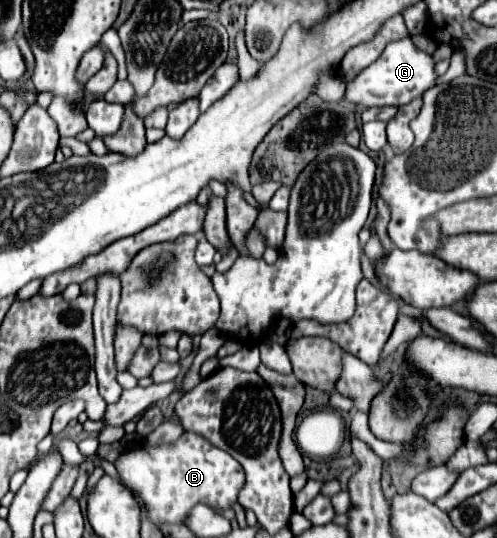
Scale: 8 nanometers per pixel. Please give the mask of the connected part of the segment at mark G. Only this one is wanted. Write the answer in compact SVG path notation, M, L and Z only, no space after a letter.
M410 36L392 42L386 46L382 56L372 62L368 68L364 68L354 80L346 86L346 100L360 104L364 108L370 106L404 106L410 104L414 98L422 96L428 88L436 86L438 74L436 74L436 62L432 54L426 54L424 50L418 50Z

